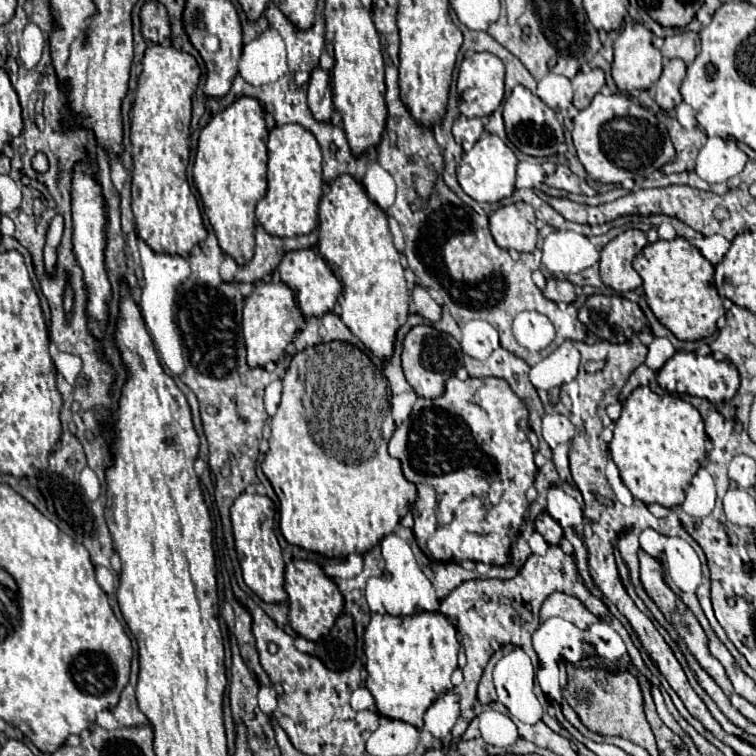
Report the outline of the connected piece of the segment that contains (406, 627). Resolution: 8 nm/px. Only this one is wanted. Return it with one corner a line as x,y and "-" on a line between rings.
374,613
370,619
370,625
364,633
366,639
366,689
374,697
374,705
382,717
398,719
404,723
414,725
416,729
422,729
424,713
426,709
436,701
440,693
450,691
454,685
450,681
452,671
458,667
458,651
460,641
456,637
456,627
442,615
442,613
416,613
412,617
392,617
392,615
380,615

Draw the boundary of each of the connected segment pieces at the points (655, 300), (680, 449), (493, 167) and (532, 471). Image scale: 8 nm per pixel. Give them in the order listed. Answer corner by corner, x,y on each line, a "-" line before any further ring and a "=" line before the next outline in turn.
674,237
672,241
648,243
644,251
636,255
632,267
644,281
642,287
648,307
680,341
698,341
714,335
716,323
726,311
714,285
714,267
690,241
684,237
=
638,387
622,405
622,413
618,421
614,421
614,439
608,447
612,461
620,471
620,479
630,489
634,499
640,499
644,505
658,503
662,507
674,507
684,501
688,483
706,459
706,433
700,413
690,403
668,393
656,395
650,387
=
484,133
474,147
464,153
460,167
458,167
458,183
460,187
476,201
486,201
486,203
496,203
500,199
506,199
514,193
514,181
516,181
516,165
518,159
514,151
496,135
=
450,377
442,397
438,397
438,399
422,399
422,397
418,397
416,399
410,417
394,431
394,435
392,435
392,439
388,443
388,451
390,451
392,457
396,457
402,463
404,477
408,481
412,481
416,485
416,489
418,489
418,499
416,499
414,509
412,509
414,537
416,537
418,545
422,547
422,551
432,561
450,563
450,561
470,559
470,561
480,561
480,563
486,563
486,565
508,565
508,561
510,561
510,545
516,539
516,533
520,531
520,525
524,523
524,515
526,515
526,511
530,507
530,503
526,499
526,491
528,491
528,487
534,485
534,479
536,479
536,473
538,473
538,467
534,465
534,449
528,443
528,431
530,431
528,409
524,405
524,401
510,389
510,385
504,379
498,379
498,377
484,377
484,379
468,377
466,381
462,381
458,377

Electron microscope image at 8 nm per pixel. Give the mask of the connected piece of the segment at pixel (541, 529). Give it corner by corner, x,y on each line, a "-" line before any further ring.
546,511
536,517
536,531
544,537
548,545
558,545
562,539
562,527

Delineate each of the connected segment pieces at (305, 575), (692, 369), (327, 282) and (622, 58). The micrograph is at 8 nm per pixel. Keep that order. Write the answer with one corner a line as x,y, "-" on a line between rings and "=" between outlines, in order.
310,561
288,563
284,581
286,581
284,587
288,593
288,601
290,601
290,611
288,611
290,627
308,641
318,641
320,637
328,635
330,629
334,627
336,617
344,609
344,597
338,591
336,583
330,577
326,577
316,563
310,563
=
678,351
658,371
658,383
662,389
666,389
670,393
688,393
688,395
702,397
702,399
708,399
710,403
718,405
736,395
736,391
740,387
740,373
728,361
716,361
714,357
702,357
696,353
=
298,249
298,251
286,253
278,265
278,273
280,273
282,281
296,295
298,307
304,313
304,317
320,317
320,315
332,311
338,301
338,295
342,293
342,285
330,271
328,263
322,257
316,257
312,249
=
630,21
624,25
620,35
614,41
614,63
612,63
612,77
616,87
622,93
630,93
634,89
650,89
662,73
662,55
660,49
652,45
652,31
648,31
644,25

